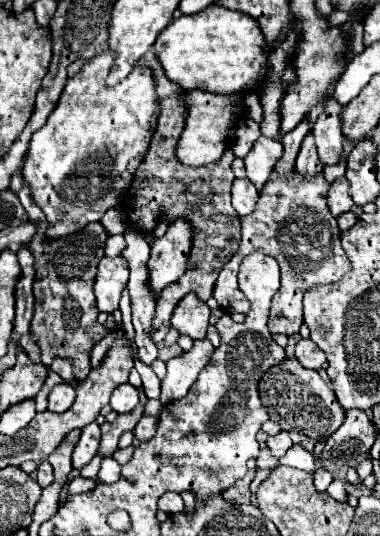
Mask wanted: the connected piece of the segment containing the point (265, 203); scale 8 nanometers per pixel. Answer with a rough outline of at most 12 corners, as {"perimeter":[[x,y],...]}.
{"perimeter":[[322,171],[270,175],[212,297],[248,313],[238,267],[274,257],[272,333],[298,333],[304,289],[352,269]]}

